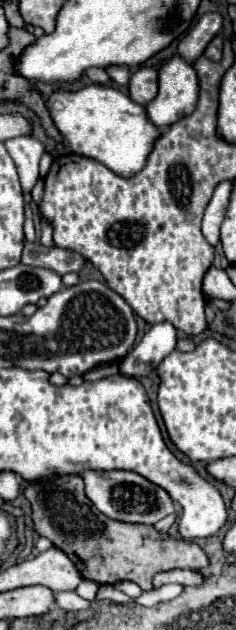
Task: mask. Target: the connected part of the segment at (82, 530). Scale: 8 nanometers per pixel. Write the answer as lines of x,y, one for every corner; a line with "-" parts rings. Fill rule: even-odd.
79,475
47,477
31,483
25,489
25,497
33,507
35,531
67,553
83,579
101,585
133,581
143,591
153,591
153,577
161,571
177,567
205,569
211,563
207,553
195,541
173,539
167,533
159,533
153,525
123,523
103,515
85,495
85,483

